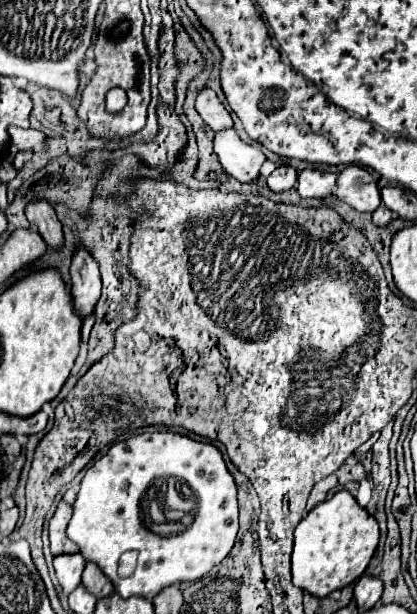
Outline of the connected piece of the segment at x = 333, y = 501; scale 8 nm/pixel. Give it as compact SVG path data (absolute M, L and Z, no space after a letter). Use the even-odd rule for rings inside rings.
M339 491L331 499L315 505L295 529L291 553L293 585L315 597L327 597L363 575L377 549L377 543L377 521L363 507L359 507L351 493Z

